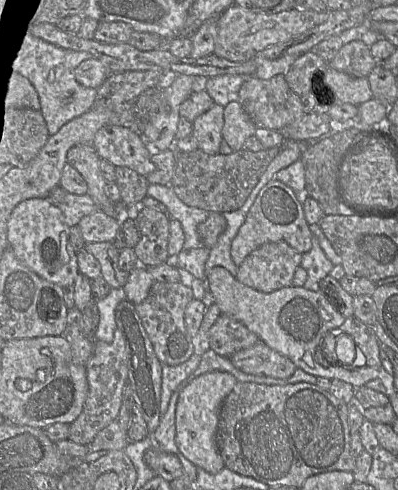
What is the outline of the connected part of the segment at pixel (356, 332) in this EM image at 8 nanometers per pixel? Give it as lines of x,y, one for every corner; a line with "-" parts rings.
352,316
347,317
341,326
332,329
329,333
334,336
348,335
353,338
357,354
355,366
367,364
376,369
382,368
382,345
374,332
373,326
368,326

